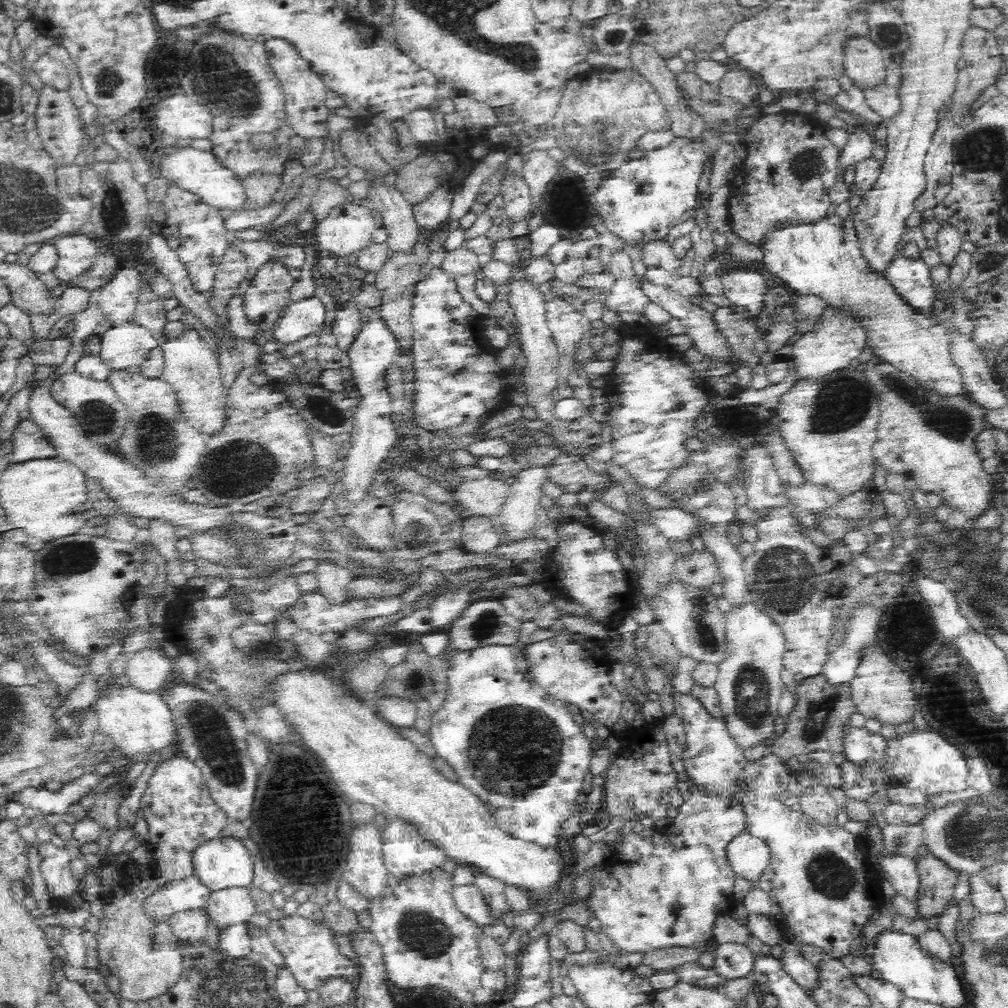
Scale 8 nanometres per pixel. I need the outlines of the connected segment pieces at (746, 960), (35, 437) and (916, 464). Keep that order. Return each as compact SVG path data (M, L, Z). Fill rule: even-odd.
M718 944L713 958L713 969L725 979L742 978L751 974L755 954L745 944Z
M21 420L14 428L11 436L13 451L9 456L9 464L46 460L56 458L56 449L44 436L42 429L31 420Z
M874 358L866 364L866 380L875 390L878 397L879 417L877 438L872 446L873 455L877 462L892 474L911 476L915 480L916 489L922 492L933 492L942 497L942 504L958 508L966 514L966 518L976 520L982 514L994 507L992 485L993 474L986 473L982 469L982 458L976 448L976 437L984 429L992 426L986 422L984 416L988 413L986 408L974 403L968 395L942 396L918 382L905 372L902 373L893 364L884 362L882 358Z

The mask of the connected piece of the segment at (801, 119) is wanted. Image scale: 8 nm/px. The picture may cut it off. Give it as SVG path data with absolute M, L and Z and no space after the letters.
M782 110L772 115L762 115L752 126L747 127L742 143L747 148L745 159L740 159L733 173L730 194L727 200L729 224L740 238L753 245L772 231L788 225L816 224L827 216L830 206L830 188L836 182L840 153L824 135L829 126L813 114Z

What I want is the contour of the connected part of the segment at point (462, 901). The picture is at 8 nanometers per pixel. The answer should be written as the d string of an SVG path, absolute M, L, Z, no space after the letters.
M454 885L451 889L451 896L456 909L482 928L490 924L492 918L500 917L496 910L490 908L481 891L474 885Z

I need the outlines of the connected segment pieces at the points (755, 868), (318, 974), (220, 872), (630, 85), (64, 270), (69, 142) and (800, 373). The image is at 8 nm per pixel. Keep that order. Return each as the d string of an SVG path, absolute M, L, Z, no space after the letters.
M744 831L728 843L726 856L736 878L757 883L770 862L770 847Z
M296 914L271 920L266 931L273 945L283 955L285 966L306 992L320 988L331 978L343 978L352 985L359 981L360 967L339 951L340 938L326 924L316 925L310 919Z
M220 837L203 842L193 854L194 875L210 891L244 888L250 890L254 880L254 861L241 839Z
M592 68L590 71L566 82L566 89L562 92L556 116L551 122L546 134L556 139L556 145L564 151L565 158L559 166L568 169L582 178L584 186L588 186L588 194L592 196L601 182L608 178L615 170L620 170L625 162L636 161L632 158L632 150L636 150L637 142L647 132L662 132L671 130L672 121L667 108L662 104L658 91L651 82L634 70L616 70L611 68Z
M91 235L56 237L52 242L58 258L53 272L61 283L68 283L92 268L99 242Z
M45 85L39 91L38 106L34 110L35 128L42 141L44 150L59 165L74 164L76 156L82 150L82 123L80 123L80 109L74 105L68 91L60 91Z
M827 307L816 330L803 335L793 346L794 352L789 359L794 364L796 381L821 381L835 372L848 369L852 362L858 360L867 347L866 330L844 312Z

